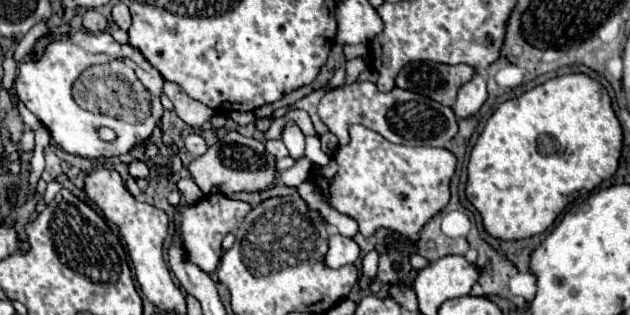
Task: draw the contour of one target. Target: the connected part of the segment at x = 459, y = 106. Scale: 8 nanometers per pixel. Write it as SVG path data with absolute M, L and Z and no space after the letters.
M475 74L471 82L463 84L463 88L459 88L457 104L455 104L457 118L461 118L461 120L473 118L479 112L479 108L483 106L485 100L487 100L485 80L479 74Z

